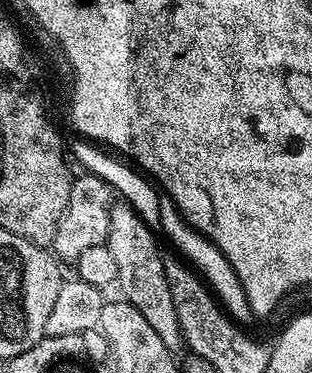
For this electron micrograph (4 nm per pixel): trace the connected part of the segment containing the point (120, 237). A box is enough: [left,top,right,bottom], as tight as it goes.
[105,202,183,352]

